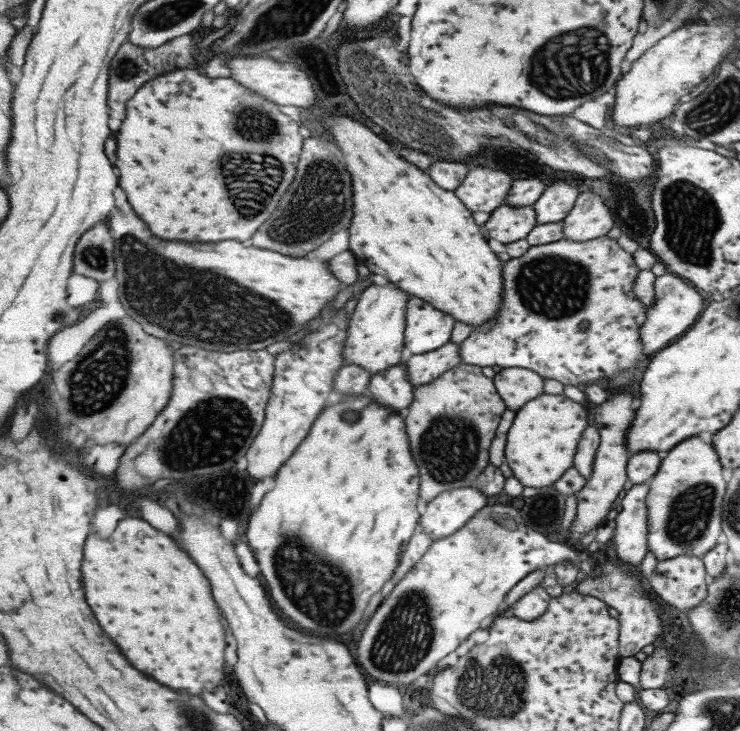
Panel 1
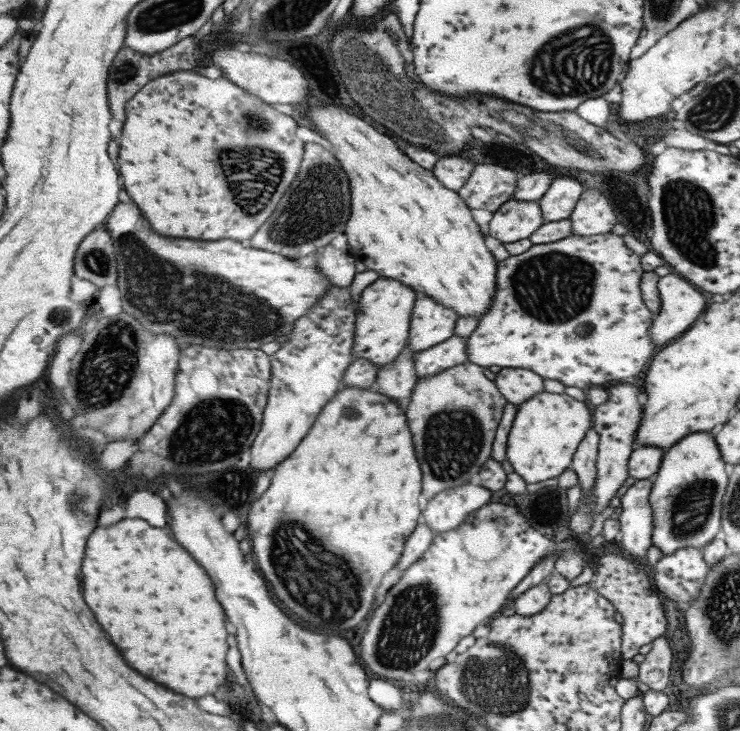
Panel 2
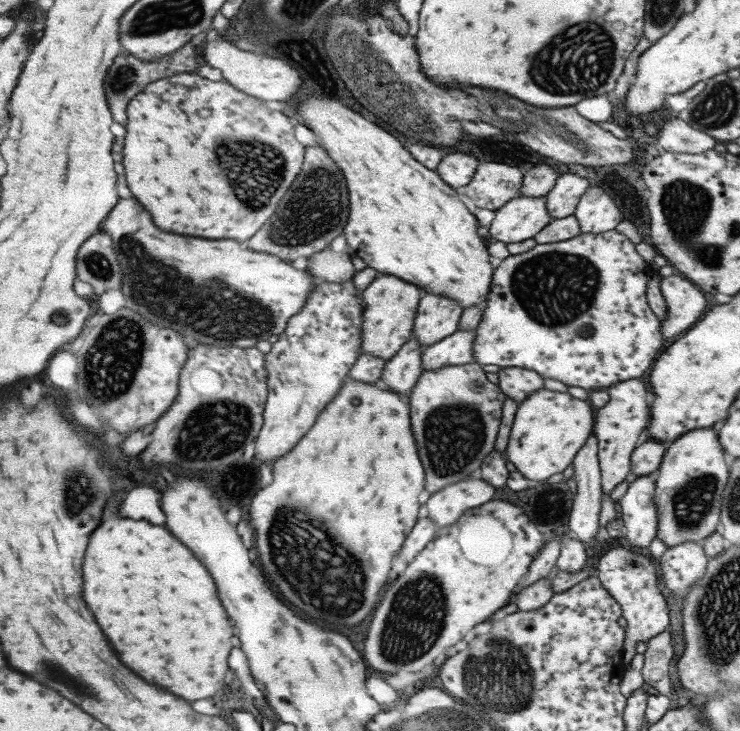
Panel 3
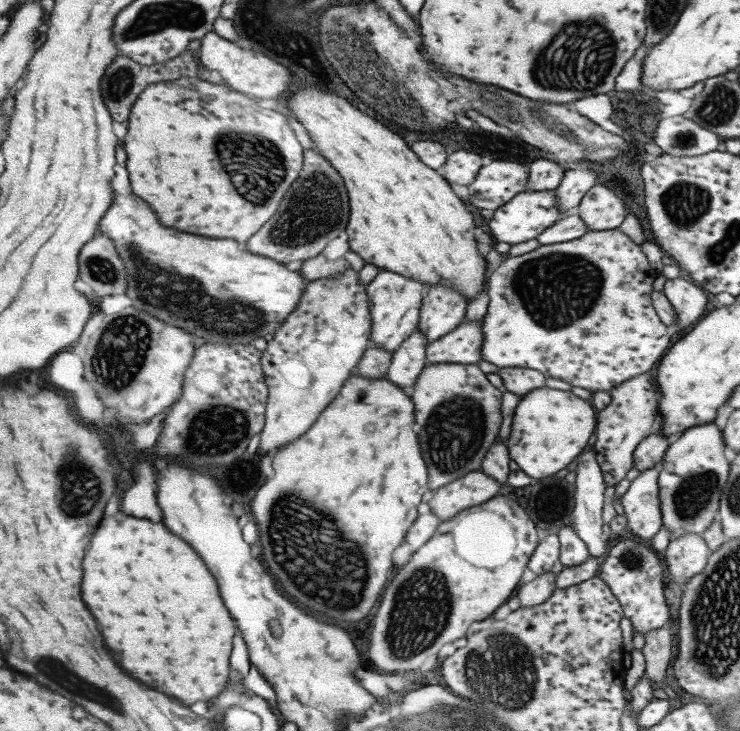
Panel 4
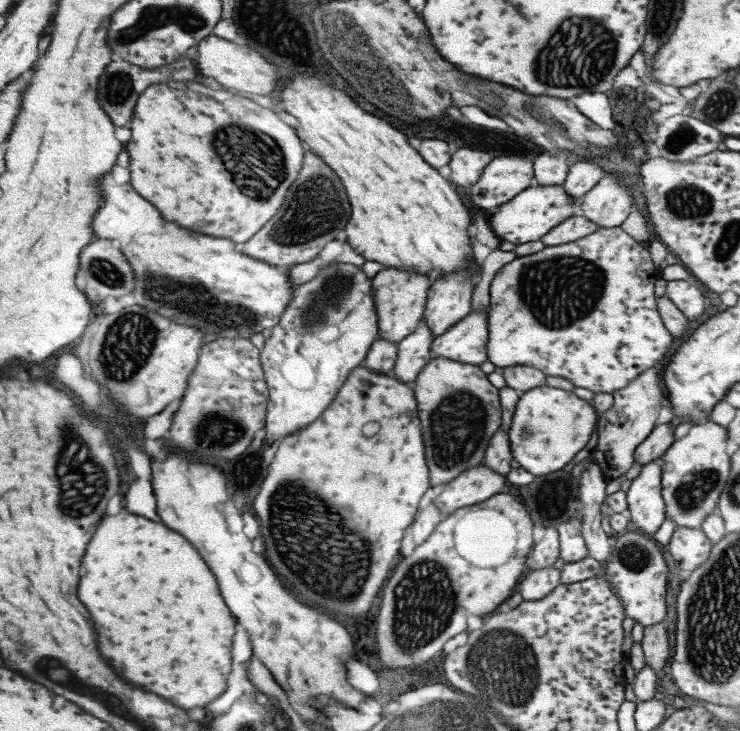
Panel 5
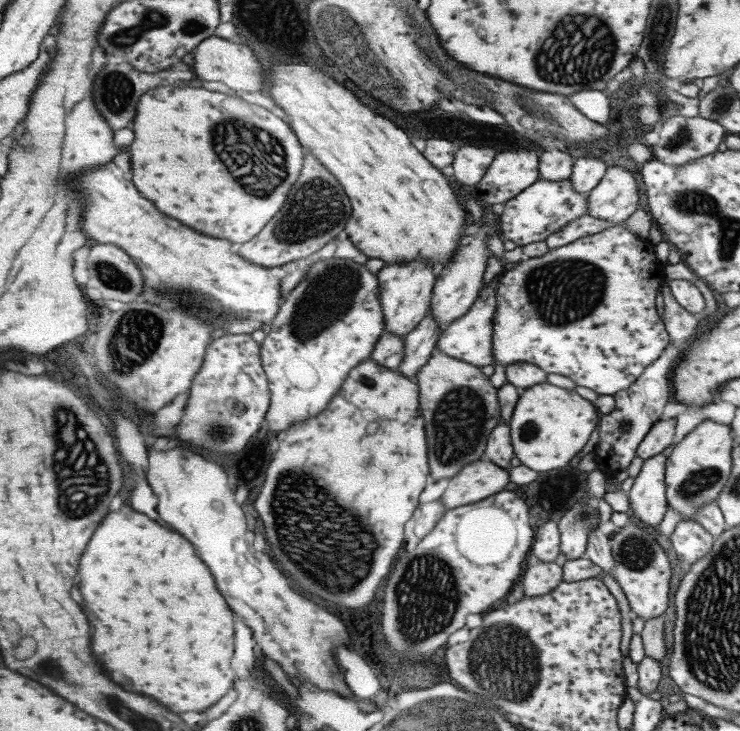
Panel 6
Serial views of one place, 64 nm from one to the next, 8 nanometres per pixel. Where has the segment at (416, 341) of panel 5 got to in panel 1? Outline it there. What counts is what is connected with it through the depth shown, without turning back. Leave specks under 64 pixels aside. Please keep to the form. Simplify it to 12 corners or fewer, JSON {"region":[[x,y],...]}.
{"region":[[407,364],[372,376],[366,395],[405,414],[414,401]]}

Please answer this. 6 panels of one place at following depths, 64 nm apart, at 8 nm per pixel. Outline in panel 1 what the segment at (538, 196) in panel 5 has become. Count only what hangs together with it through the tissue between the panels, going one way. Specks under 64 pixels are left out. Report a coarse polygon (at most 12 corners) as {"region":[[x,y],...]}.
{"region":[[501,205],[484,224],[505,245],[526,239],[537,225],[534,205]]}

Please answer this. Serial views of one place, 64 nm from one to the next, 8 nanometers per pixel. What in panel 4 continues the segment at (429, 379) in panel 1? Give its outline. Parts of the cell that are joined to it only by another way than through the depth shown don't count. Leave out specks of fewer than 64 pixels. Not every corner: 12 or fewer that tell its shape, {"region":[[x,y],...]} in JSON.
{"region":[[483,321],[463,322],[428,345],[429,365],[477,364]]}

